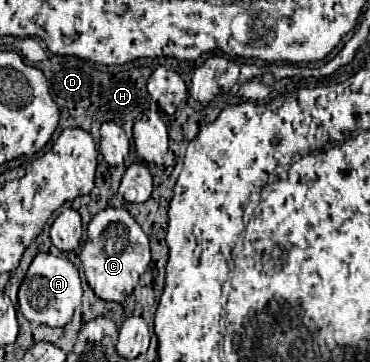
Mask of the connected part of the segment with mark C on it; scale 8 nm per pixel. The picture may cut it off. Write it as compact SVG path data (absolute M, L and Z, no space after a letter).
M125 208L101 210L89 222L87 242L81 250L81 262L85 278L95 296L105 302L125 302L139 282L139 276L151 262L149 238Z

